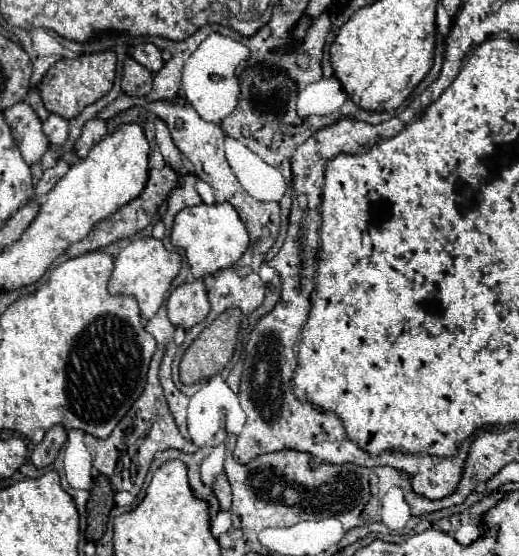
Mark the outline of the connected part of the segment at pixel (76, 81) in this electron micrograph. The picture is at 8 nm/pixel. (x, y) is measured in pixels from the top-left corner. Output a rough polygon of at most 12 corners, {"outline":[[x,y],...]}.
{"outline":[[116,53],[54,63],[40,83],[50,113],[76,117],[112,89]]}

